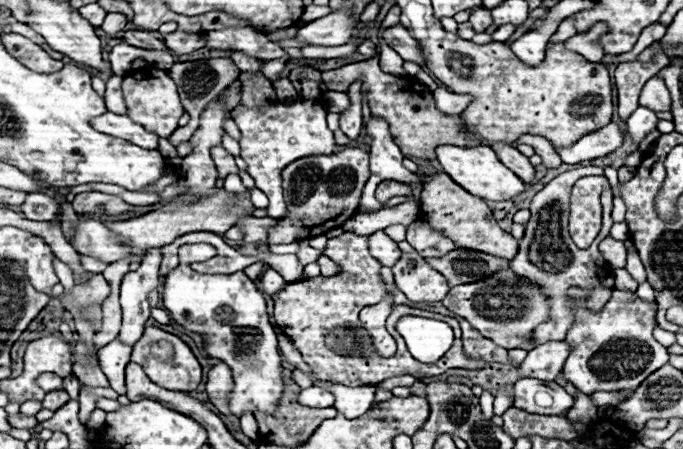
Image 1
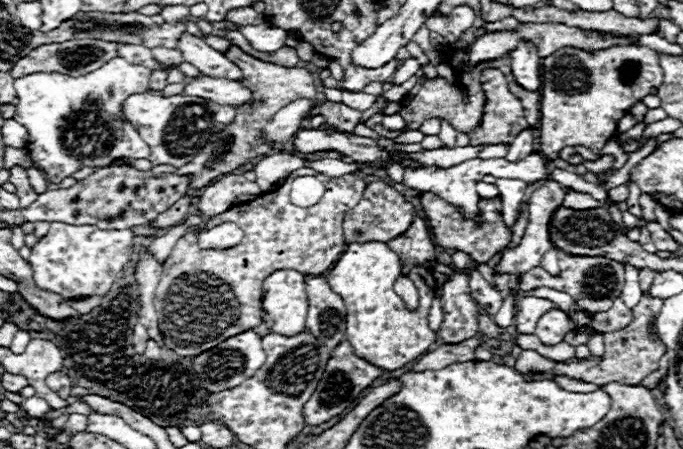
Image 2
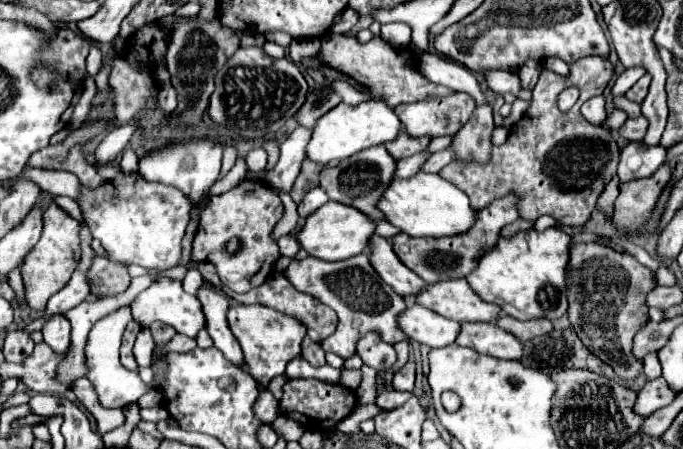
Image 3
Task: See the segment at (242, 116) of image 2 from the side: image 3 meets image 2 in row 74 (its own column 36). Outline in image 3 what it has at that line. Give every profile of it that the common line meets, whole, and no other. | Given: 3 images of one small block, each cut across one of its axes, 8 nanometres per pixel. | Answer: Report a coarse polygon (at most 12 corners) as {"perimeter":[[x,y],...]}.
{"perimeter":[[44,212],[20,270],[28,306],[44,312],[80,262],[78,220]]}

